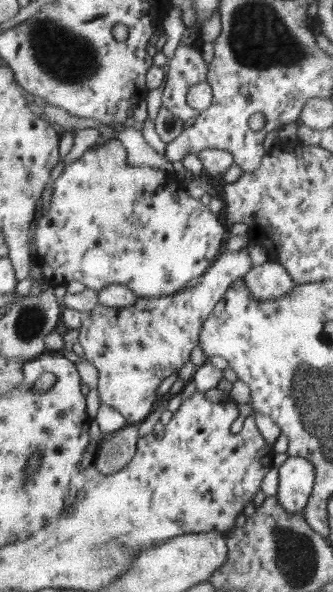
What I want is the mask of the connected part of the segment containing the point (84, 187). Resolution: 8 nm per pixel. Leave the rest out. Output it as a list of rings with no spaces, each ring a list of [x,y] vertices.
[[[103,139],[103,144],[95,145],[87,150],[75,163],[66,165],[63,173],[55,179],[52,185],[51,204],[47,213],[42,214],[37,222],[34,241],[36,242],[36,264],[41,268],[44,279],[52,285],[67,284],[70,281],[80,281],[89,289],[95,291],[106,288],[108,285],[125,285],[129,287],[139,298],[160,298],[161,296],[171,296],[175,291],[181,291],[183,285],[187,285],[193,277],[205,275],[207,268],[217,259],[219,249],[223,245],[225,229],[223,223],[219,221],[220,212],[209,211],[210,207],[201,203],[200,199],[193,199],[187,195],[186,186],[181,185],[181,179],[177,181],[172,175],[171,183],[165,171],[153,167],[141,165],[138,167],[129,166],[126,163],[126,147],[118,139]]]

